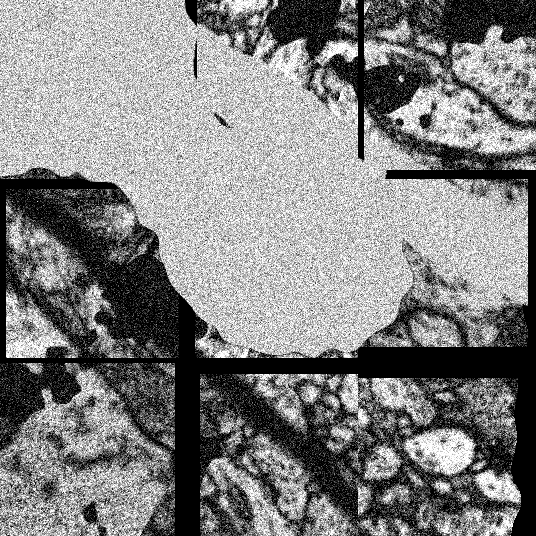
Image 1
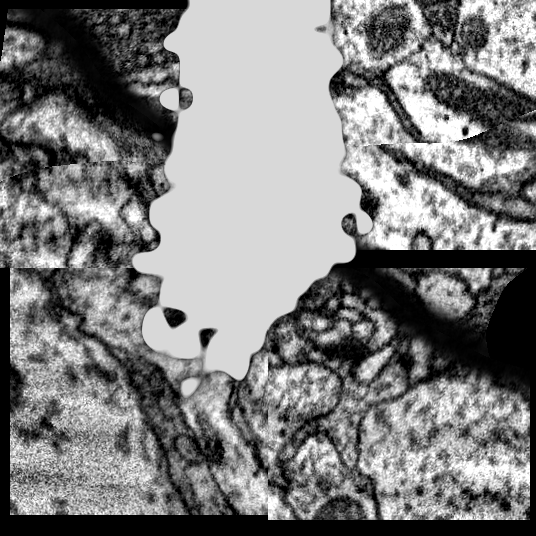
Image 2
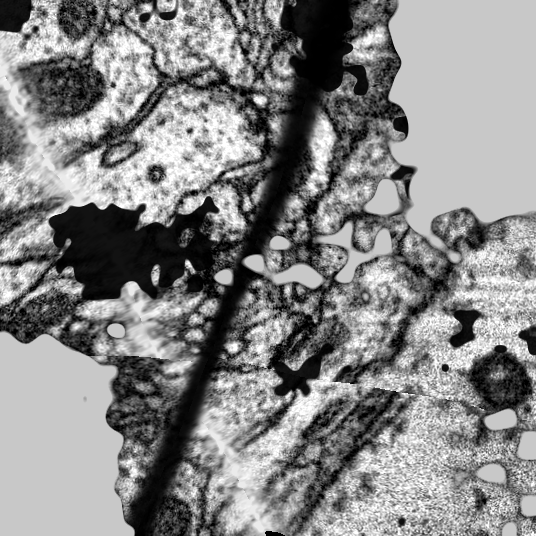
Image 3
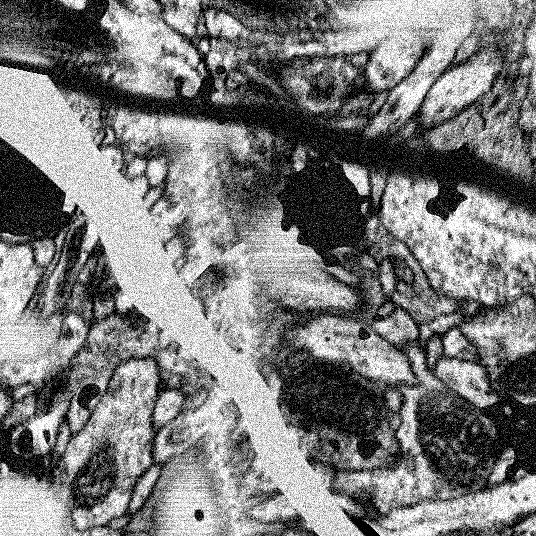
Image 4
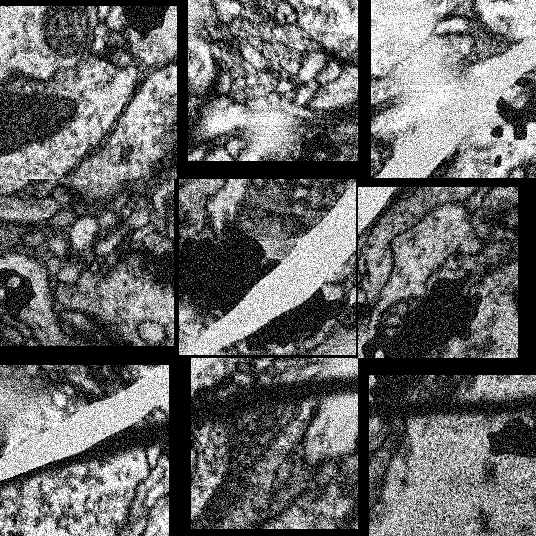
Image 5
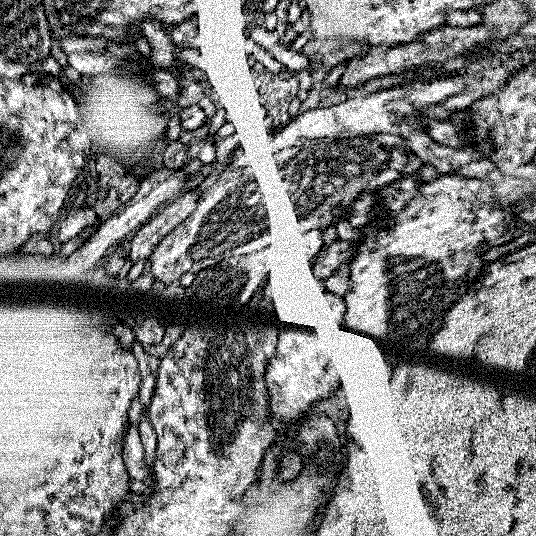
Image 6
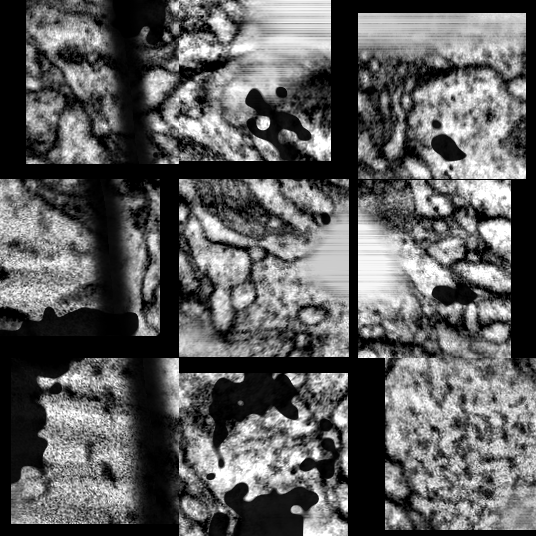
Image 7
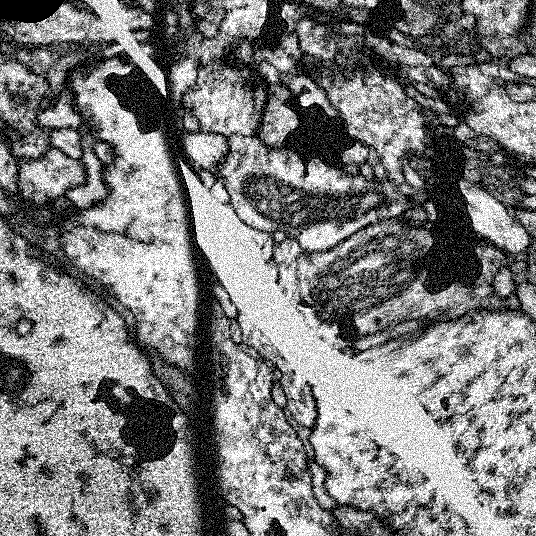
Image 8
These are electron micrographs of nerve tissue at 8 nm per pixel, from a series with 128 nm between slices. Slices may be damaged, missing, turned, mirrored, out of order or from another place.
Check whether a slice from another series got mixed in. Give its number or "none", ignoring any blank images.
4

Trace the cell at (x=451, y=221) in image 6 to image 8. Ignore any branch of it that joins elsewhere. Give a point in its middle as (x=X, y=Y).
(x=174, y=280)

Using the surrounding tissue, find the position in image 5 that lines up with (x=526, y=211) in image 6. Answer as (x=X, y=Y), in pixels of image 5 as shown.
(x=483, y=229)

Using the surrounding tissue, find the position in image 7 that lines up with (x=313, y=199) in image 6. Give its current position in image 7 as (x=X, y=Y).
(x=195, y=195)

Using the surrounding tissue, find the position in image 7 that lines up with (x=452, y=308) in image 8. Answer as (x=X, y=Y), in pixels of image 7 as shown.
(x=383, y=328)

